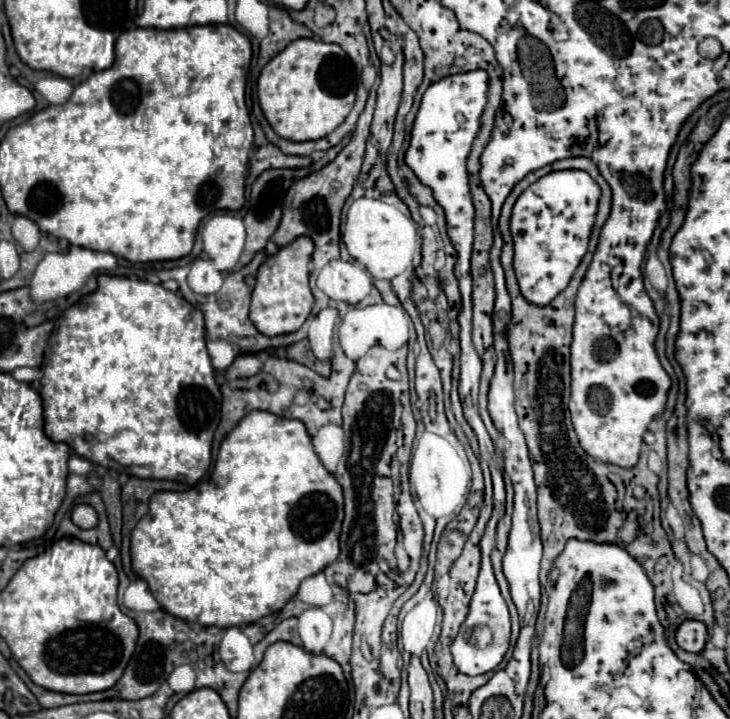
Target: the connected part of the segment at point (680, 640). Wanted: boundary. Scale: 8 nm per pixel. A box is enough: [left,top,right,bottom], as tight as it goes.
[677,620,709,654]

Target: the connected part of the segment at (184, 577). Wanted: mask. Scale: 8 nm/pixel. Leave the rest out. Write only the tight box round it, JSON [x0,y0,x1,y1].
[131,410,343,626]

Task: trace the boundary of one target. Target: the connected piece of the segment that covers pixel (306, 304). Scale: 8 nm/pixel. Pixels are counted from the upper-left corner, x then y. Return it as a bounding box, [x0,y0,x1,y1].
[249,236,313,336]

